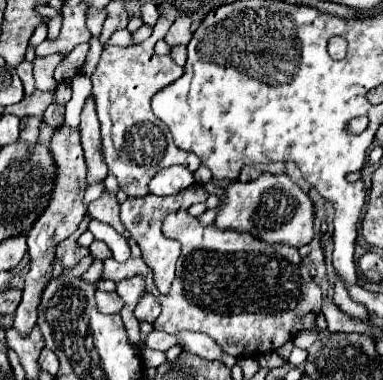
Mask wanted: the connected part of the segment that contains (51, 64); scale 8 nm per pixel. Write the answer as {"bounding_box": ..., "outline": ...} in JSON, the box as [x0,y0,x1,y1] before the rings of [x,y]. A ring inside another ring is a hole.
{"bounding_box":[33,54,63,90],"outline":[[[51,54],[47,58],[35,58],[33,68],[35,68],[37,90],[53,90],[57,86],[55,78],[53,78],[53,70],[61,60],[63,60],[63,54]]]}

